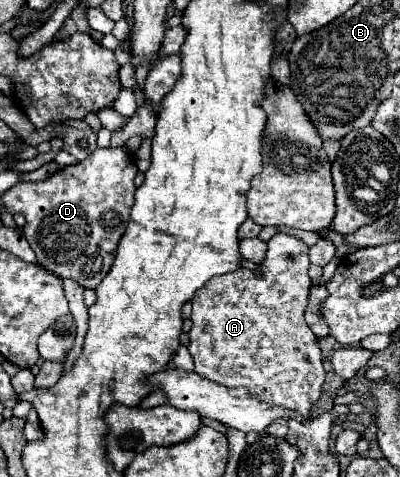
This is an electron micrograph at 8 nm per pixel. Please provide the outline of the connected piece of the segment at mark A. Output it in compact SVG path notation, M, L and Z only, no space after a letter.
M274 234L268 240L266 260L260 264L260 272L238 268L226 276L214 276L192 300L192 330L190 330L190 354L196 364L196 372L226 388L246 386L262 402L280 404L300 414L310 414L312 404L318 400L324 384L322 352L318 338L304 324L304 310L308 306L308 292L312 280L308 276L308 246L292 234Z

